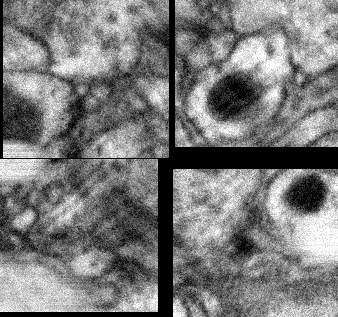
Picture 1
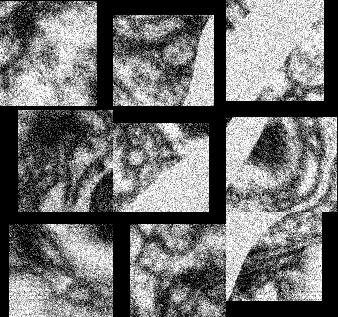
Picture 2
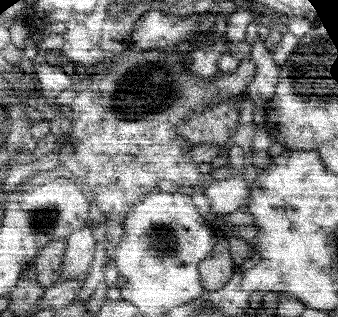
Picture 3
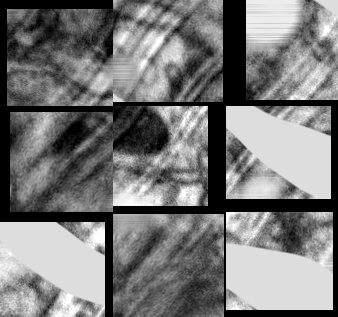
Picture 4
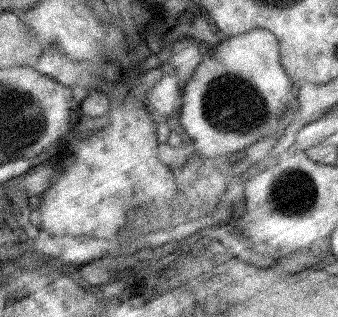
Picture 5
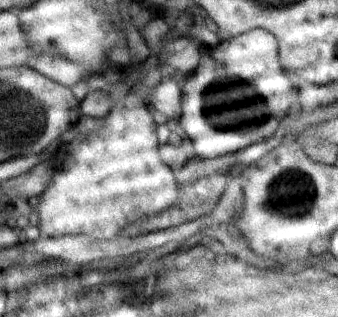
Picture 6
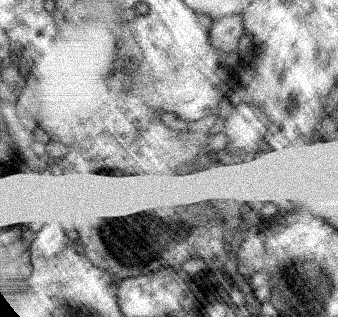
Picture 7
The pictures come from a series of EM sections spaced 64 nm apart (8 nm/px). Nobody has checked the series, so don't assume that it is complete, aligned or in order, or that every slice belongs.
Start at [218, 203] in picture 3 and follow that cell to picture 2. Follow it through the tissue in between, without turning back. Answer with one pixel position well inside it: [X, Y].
[53, 203]

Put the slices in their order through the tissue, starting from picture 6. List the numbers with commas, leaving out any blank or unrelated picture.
6, 5, 2, 1, 3, 4, 7

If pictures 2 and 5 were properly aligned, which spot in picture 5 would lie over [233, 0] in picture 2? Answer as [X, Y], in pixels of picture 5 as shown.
[269, 31]

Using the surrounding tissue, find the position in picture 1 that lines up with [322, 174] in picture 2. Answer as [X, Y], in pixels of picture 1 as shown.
[292, 119]

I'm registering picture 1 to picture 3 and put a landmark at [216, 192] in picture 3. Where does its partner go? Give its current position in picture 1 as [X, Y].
[156, 99]

